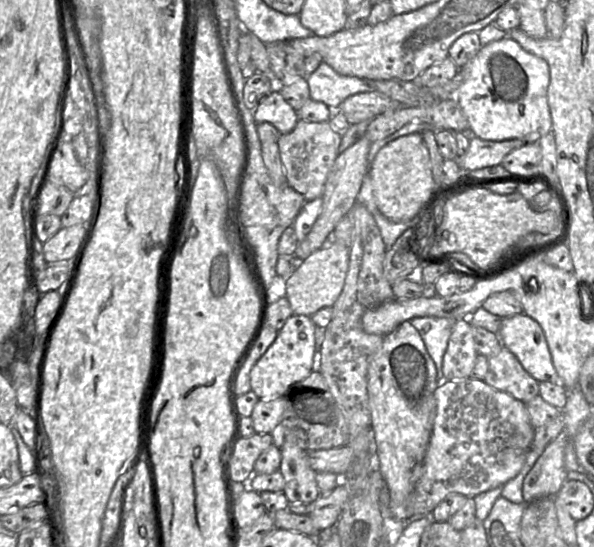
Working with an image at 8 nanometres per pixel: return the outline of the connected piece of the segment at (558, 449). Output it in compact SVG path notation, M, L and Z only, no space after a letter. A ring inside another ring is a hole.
M565 428L543 451L523 481L524 504L552 498L567 480L564 465L567 435Z

